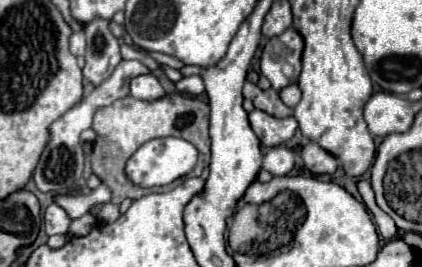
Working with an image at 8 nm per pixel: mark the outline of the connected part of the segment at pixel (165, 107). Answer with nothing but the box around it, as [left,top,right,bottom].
[92,92,210,204]

